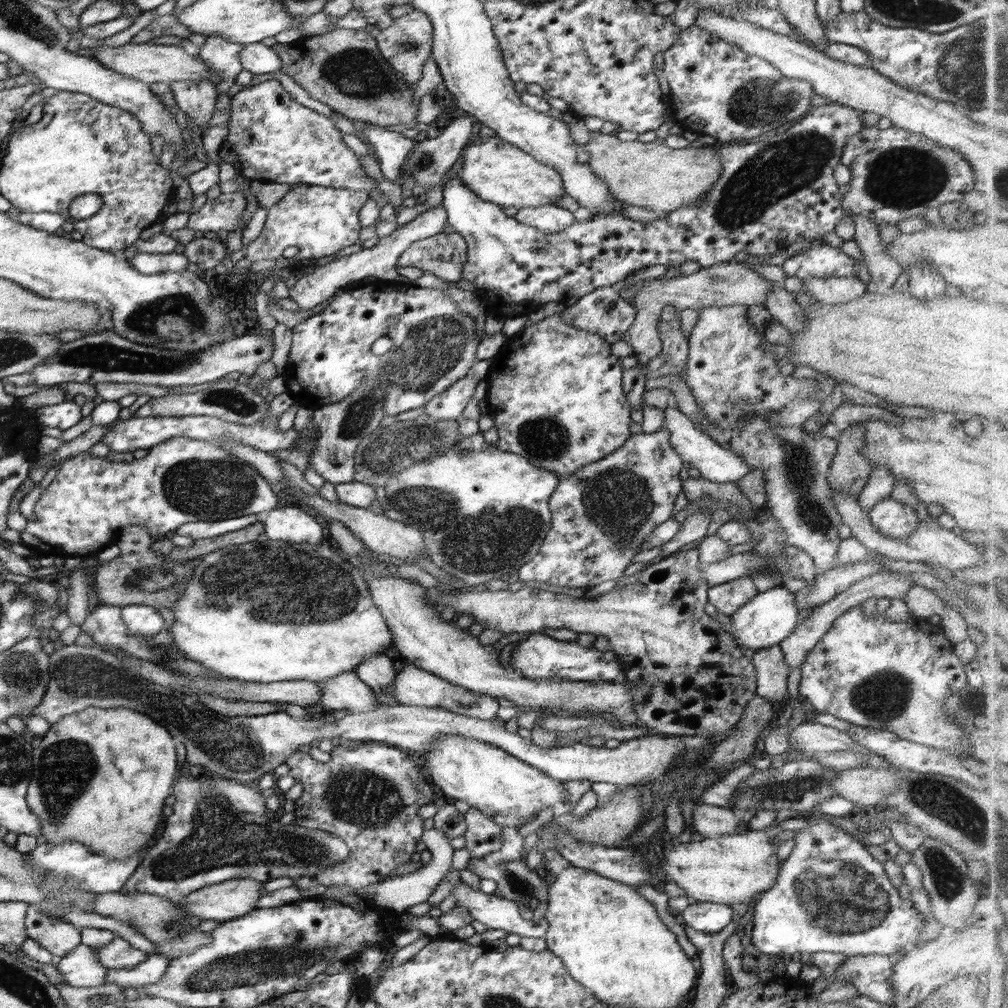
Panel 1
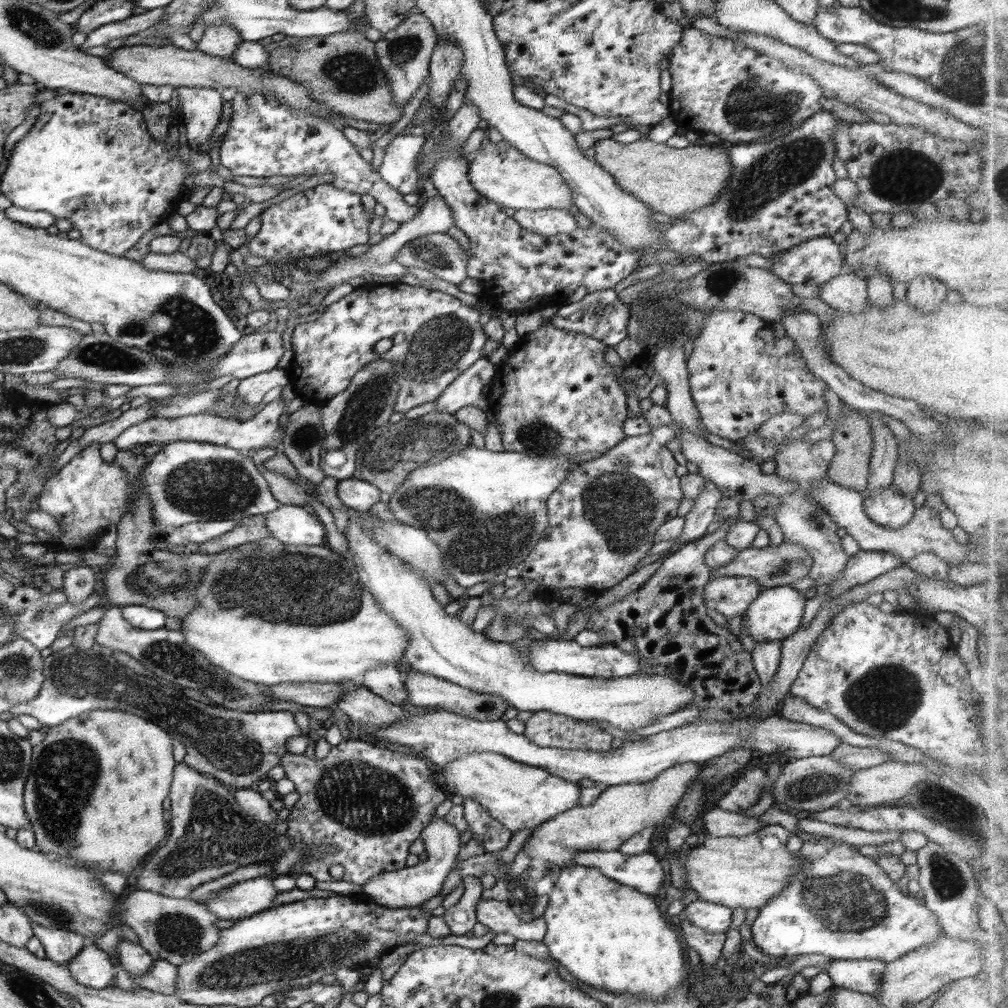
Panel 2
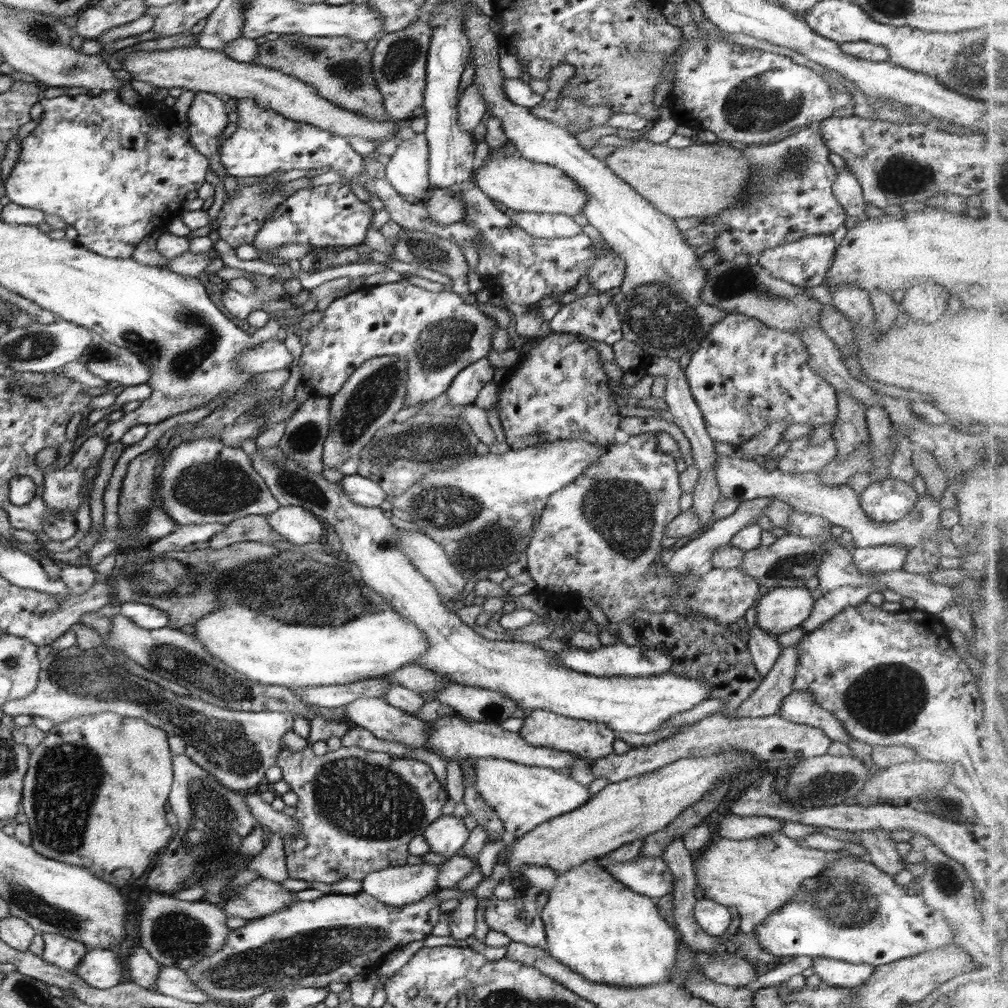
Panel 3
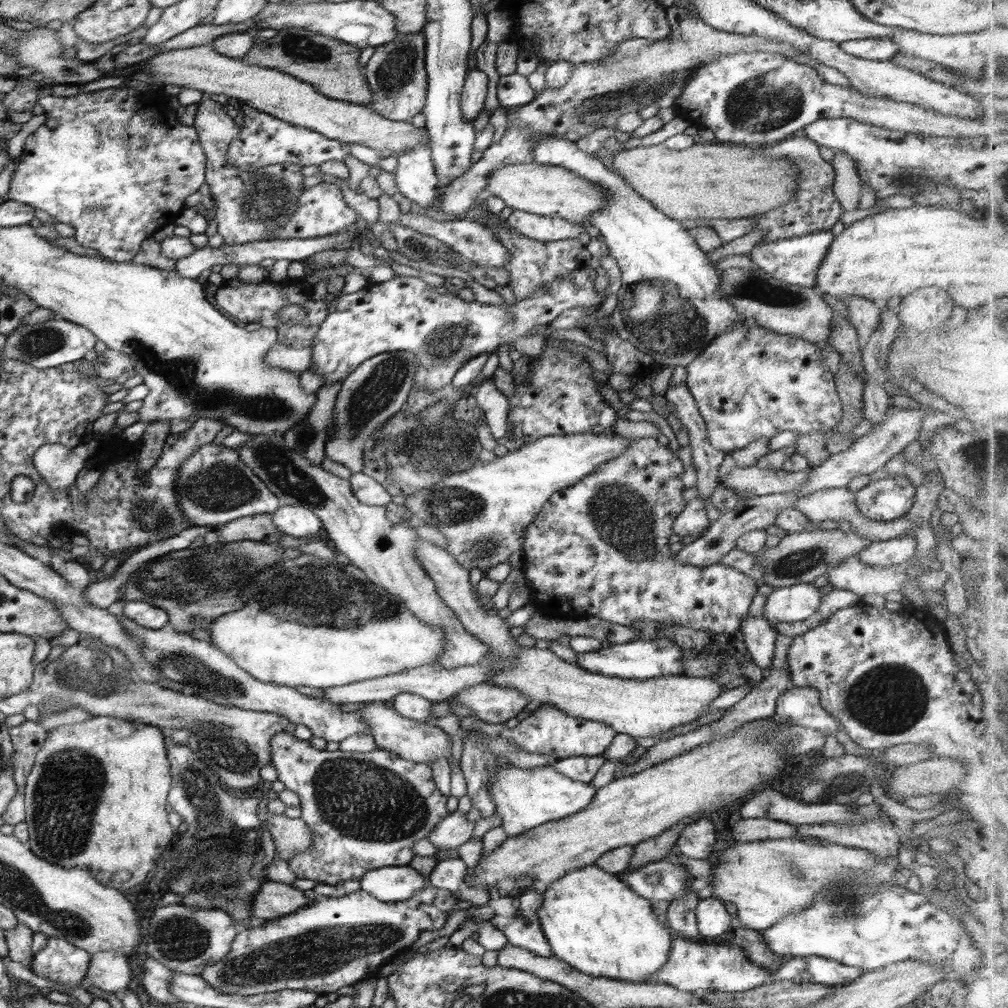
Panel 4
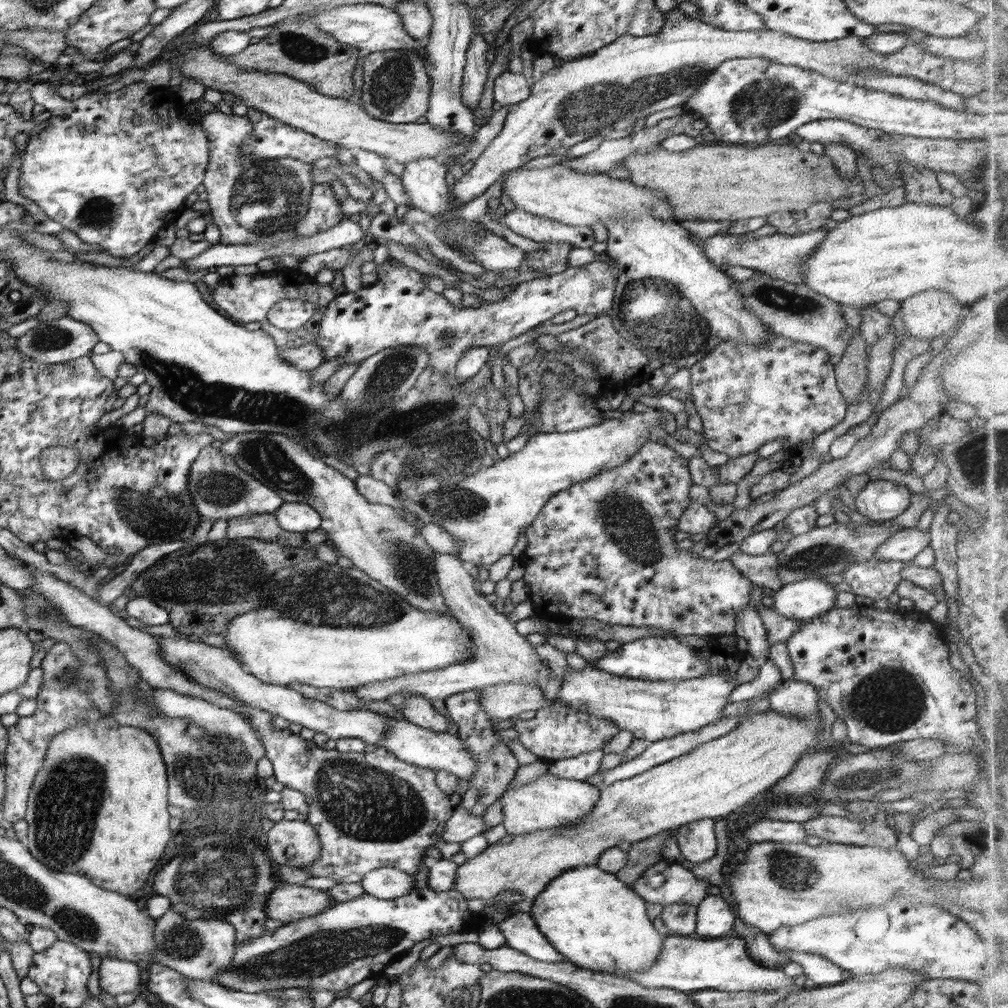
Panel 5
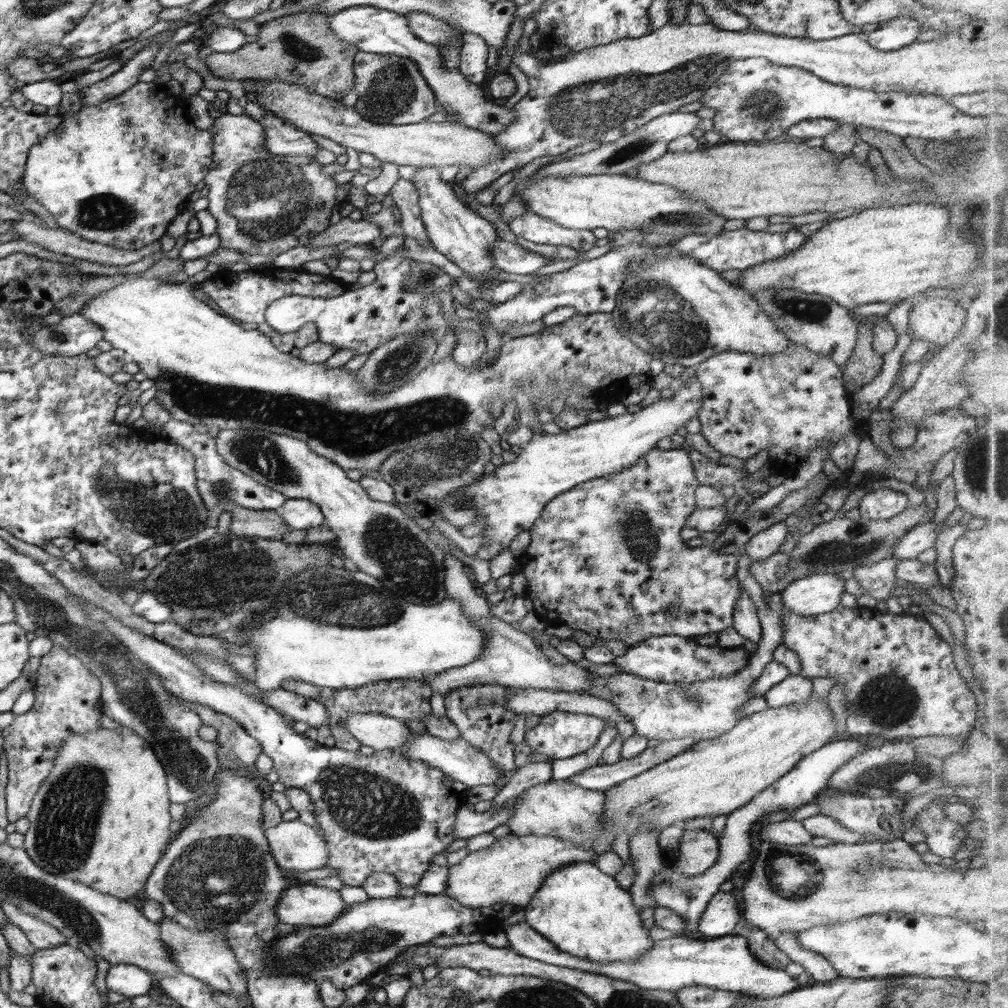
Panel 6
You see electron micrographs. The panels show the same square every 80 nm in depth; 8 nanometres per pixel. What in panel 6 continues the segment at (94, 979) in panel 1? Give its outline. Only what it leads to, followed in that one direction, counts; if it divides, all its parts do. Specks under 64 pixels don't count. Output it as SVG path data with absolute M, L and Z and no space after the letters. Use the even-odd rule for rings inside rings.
M111 964L106 976L108 989L128 999L148 995L152 988L152 976L142 967L132 964Z

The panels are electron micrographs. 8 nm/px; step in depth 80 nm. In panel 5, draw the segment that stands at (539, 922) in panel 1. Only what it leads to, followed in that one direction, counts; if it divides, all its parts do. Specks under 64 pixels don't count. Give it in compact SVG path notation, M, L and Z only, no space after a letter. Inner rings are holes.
M514 912L497 924L508 946L530 958L544 962L564 962L565 956L559 954L536 927L530 912Z

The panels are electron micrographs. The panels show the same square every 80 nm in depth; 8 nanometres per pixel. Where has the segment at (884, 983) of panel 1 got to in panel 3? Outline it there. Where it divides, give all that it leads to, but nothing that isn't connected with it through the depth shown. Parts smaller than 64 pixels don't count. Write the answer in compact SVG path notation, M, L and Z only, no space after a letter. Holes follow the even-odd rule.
M813 958L812 970L824 984L854 989L874 972L876 966L852 964L830 958Z

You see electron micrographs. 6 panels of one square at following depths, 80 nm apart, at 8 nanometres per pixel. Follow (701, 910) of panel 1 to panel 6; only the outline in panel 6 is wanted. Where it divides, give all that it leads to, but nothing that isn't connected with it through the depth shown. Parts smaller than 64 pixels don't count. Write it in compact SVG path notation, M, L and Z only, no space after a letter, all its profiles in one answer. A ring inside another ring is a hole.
M718 892L710 899L710 903L706 905L700 917L698 932L704 938L724 938L733 935L736 924L742 918L742 910L734 894Z

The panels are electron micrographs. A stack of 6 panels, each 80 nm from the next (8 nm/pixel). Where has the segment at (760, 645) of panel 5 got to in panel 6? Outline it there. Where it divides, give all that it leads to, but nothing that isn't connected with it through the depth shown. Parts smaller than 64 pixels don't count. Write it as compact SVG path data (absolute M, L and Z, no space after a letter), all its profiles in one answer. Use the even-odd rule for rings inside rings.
M744 589L741 590L733 610L733 627L738 634L752 642L757 643L760 640L761 622L757 615L757 606Z

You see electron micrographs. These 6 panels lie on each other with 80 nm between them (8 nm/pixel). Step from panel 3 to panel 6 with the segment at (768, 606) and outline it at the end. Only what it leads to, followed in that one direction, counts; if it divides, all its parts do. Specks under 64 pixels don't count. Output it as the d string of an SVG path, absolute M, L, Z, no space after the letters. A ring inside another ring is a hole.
M832 573L795 578L782 592L782 606L803 617L830 612L842 604L844 582Z

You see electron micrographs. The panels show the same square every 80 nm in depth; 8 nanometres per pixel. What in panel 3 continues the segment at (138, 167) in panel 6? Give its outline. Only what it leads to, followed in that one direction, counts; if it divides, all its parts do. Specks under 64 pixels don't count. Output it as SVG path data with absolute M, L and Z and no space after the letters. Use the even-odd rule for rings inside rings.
M102 91L97 93L78 94L75 96L61 95L54 98L41 99L43 113L40 117L38 126L24 138L21 144L21 150L18 154L16 165L10 173L10 177L4 183L2 194L9 198L10 203L16 203L24 208L38 209L45 214L56 214L60 216L67 226L73 226L77 230L77 243L84 248L95 251L96 254L104 255L106 258L123 258L126 260L132 256L138 242L143 241L144 237L158 229L166 227L176 217L181 215L183 203L187 200L186 196L192 191L198 191L206 183L206 174L209 170L209 160L192 144L189 137L188 128L181 128L179 121L167 116L161 119L156 116L158 122L149 115L147 108L139 104L139 108L127 104L127 98L118 91Z

